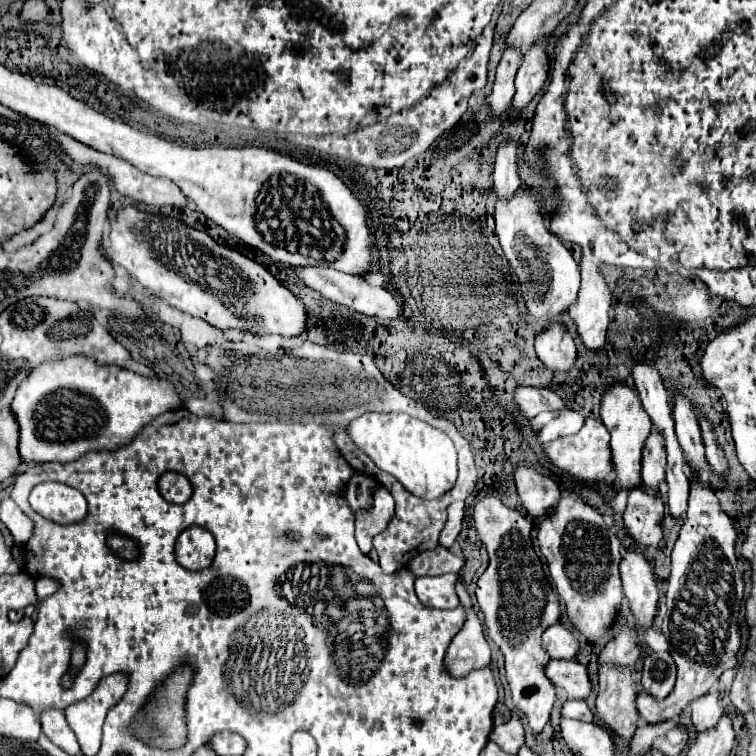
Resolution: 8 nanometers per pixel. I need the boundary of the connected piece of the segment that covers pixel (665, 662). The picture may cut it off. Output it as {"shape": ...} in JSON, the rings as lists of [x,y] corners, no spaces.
{"shape":[[[648,653],[642,669],[642,689],[656,701],[664,701],[676,681],[676,665],[670,653]]]}

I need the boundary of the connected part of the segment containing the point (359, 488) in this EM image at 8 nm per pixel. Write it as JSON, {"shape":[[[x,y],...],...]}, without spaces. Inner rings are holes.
{"shape":[[[354,473],[352,479],[348,481],[348,489],[346,489],[346,499],[352,507],[352,511],[360,509],[360,507],[368,507],[372,497],[370,497],[370,489],[376,481],[372,477],[368,477],[366,473]]]}

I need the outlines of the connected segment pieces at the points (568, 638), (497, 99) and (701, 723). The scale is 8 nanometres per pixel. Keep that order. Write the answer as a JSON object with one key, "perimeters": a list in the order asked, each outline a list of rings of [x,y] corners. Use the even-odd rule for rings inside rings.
{"perimeters":[[[[556,623],[544,631],[542,645],[552,659],[574,659],[578,651],[578,639],[562,623]]],[[[506,49],[500,65],[496,69],[496,81],[494,81],[492,93],[486,97],[490,113],[496,117],[500,117],[512,101],[514,77],[516,77],[518,67],[520,67],[520,53],[516,53],[514,49]]],[[[712,693],[692,701],[690,709],[692,709],[692,725],[694,725],[694,731],[698,731],[698,733],[716,727],[718,719],[724,713],[720,707],[718,695],[712,695]]]]}

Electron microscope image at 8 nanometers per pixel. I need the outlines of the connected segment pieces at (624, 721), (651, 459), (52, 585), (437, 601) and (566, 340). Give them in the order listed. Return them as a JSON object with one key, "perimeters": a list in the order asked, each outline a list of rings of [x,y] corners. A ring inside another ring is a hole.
{"perimeters":[[[[602,667],[598,697],[596,697],[596,713],[610,731],[610,735],[630,739],[636,731],[638,711],[634,699],[638,695],[638,687],[634,687],[634,671],[618,669],[618,667]]],[[[652,433],[646,439],[646,447],[642,453],[642,481],[646,487],[654,489],[654,495],[660,497],[658,485],[664,481],[666,473],[666,455],[664,455],[664,445],[658,433]]],[[[40,577],[36,579],[36,595],[38,599],[46,599],[48,595],[56,593],[56,589],[60,589],[60,581],[58,579],[52,579],[52,577]]],[[[456,573],[436,575],[436,577],[418,577],[416,579],[416,595],[418,599],[436,609],[454,609],[460,605],[456,595]]],[[[552,323],[536,339],[536,355],[552,373],[568,373],[576,365],[576,345],[560,323]]]]}

